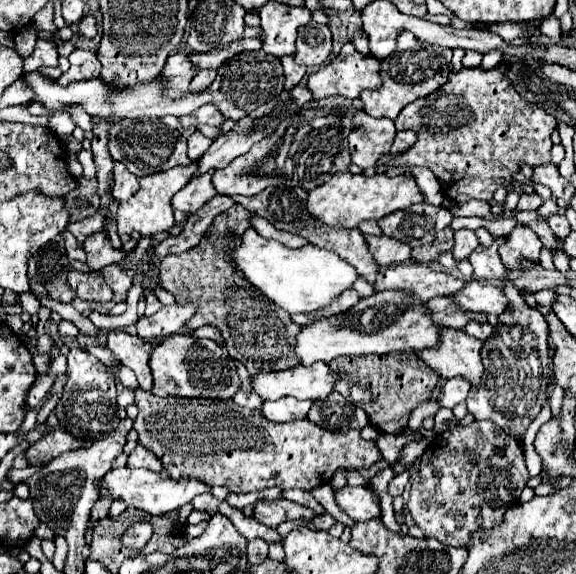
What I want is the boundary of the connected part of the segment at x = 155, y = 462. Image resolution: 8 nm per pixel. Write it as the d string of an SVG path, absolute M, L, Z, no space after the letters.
M137 445L137 447L131 451L129 461L127 461L127 467L129 467L129 469L143 467L143 469L151 469L151 471L157 471L157 473L163 469L161 461L159 461L149 449L145 449L145 447L141 447L141 445Z

